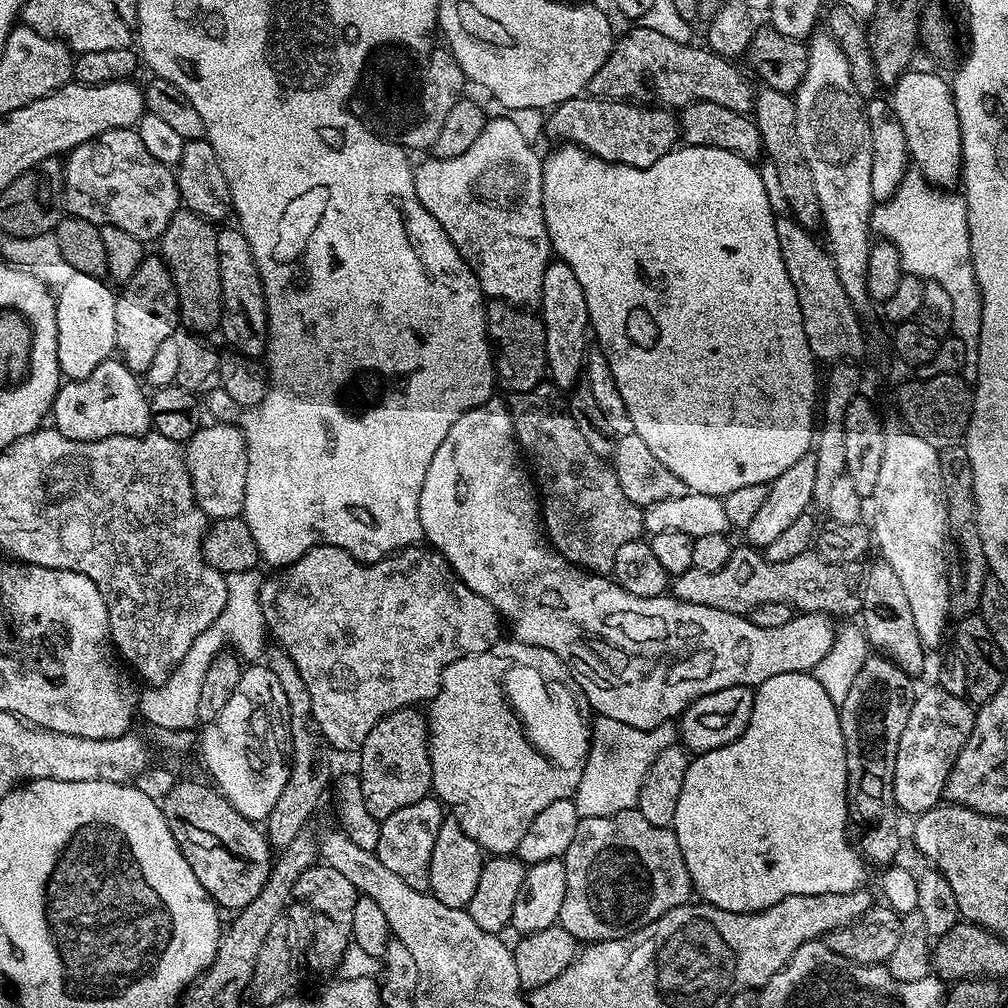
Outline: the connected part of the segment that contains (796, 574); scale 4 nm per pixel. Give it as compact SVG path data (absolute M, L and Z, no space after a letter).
M733 547L730 560L720 570L707 572L692 567L686 574L675 577L670 584L671 595L682 602L741 614L751 613L762 602L786 602L797 613L822 612L833 618L861 611L861 597L852 593L841 565L826 562L812 550L790 558L790 562L770 562L757 549L743 547Z

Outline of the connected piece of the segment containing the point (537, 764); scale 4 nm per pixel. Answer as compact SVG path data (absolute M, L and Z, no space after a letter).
M501 638L489 652L479 652L450 662L440 679L438 694L427 709L428 757L432 767L432 792L449 809L457 808L462 830L485 853L515 853L522 834L550 802L570 800L576 794L577 773L563 769L542 755L527 738L508 703L501 684L501 666L525 664L536 667L556 686L569 683L568 667L542 646L530 646L515 638Z

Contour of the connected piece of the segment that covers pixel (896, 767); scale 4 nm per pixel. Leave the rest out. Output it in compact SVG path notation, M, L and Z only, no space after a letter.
M939 686L931 687L925 692L915 693L910 718L906 718L902 738L898 738L898 750L892 757L890 769L890 794L896 799L896 808L901 813L909 812L912 818L929 812L941 803L950 770L966 746L976 721L973 705L965 697L946 694L946 690Z

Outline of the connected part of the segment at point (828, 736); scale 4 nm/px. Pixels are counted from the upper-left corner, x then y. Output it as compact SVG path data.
M806 672L774 674L774 678L766 678L766 682L755 685L750 722L743 734L718 750L699 753L689 763L686 782L682 782L682 794L678 794L678 810L671 829L676 833L678 846L682 846L682 858L686 858L686 870L692 879L692 887L703 903L713 904L715 908L727 912L765 912L770 906L782 902L782 898L802 894L844 894L865 887L864 879L868 876L864 869L865 861L853 841L852 844L848 841L848 799L848 751L844 749L838 705L830 702L830 694L822 690L815 675Z

